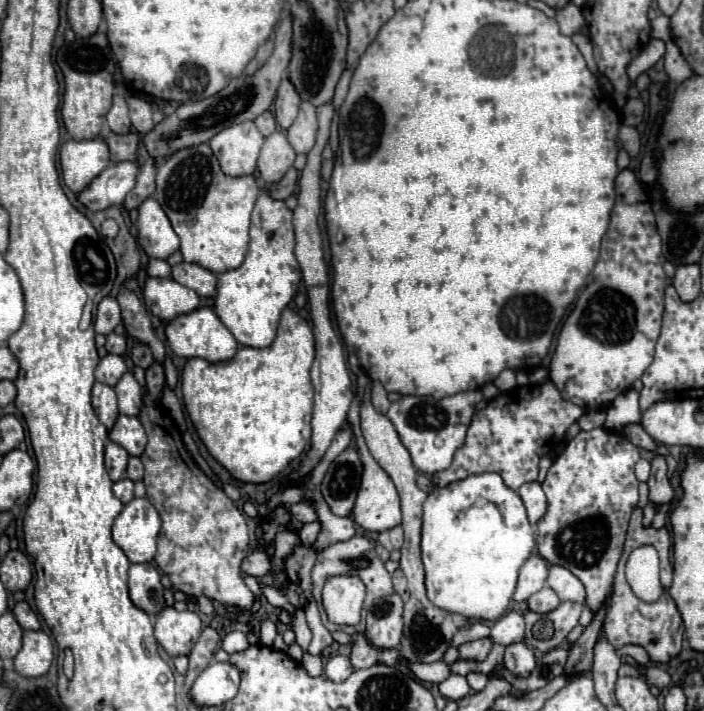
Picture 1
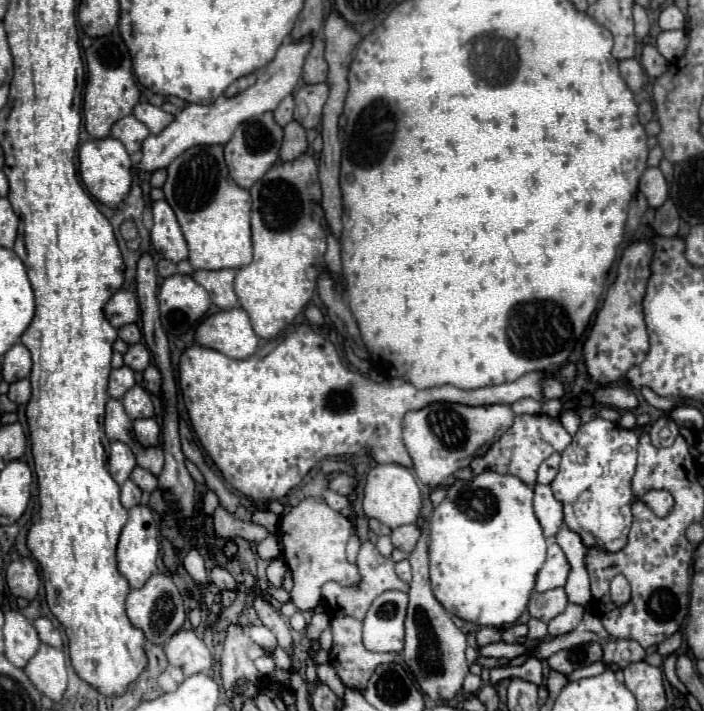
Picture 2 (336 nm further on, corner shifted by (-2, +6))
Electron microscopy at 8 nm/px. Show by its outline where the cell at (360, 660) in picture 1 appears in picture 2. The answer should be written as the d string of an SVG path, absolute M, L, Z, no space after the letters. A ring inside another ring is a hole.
M351 616L333 618L333 648L329 664L347 688L363 692L379 664L389 664L397 654L369 652L361 642L361 622Z

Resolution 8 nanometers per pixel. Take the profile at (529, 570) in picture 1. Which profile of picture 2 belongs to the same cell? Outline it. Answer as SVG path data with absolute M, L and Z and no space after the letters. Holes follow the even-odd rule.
M549 542L549 550L547 550L547 560L543 564L543 568L537 574L537 584L535 590L537 592L545 592L551 588L559 588L565 586L567 576L569 576L569 562L565 552L559 548L557 542Z

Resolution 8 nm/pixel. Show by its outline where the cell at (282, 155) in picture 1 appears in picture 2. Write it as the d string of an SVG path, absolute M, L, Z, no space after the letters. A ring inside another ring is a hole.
M289 122L285 128L285 138L281 146L281 160L289 162L307 150L307 132L299 122Z

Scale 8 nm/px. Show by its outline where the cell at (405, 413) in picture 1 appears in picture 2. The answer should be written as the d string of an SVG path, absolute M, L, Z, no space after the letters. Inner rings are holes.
M437 402L417 412L407 412L403 418L403 440L413 460L417 478L431 490L439 488L447 476L471 464L487 446L495 442L497 430L509 430L513 424L513 410L505 404L493 406L463 406Z

